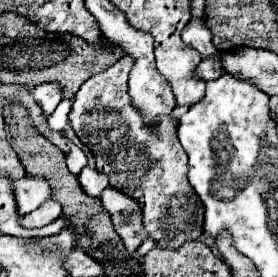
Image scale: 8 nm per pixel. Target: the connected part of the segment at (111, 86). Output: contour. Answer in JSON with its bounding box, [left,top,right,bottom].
[69,55,203,249]

